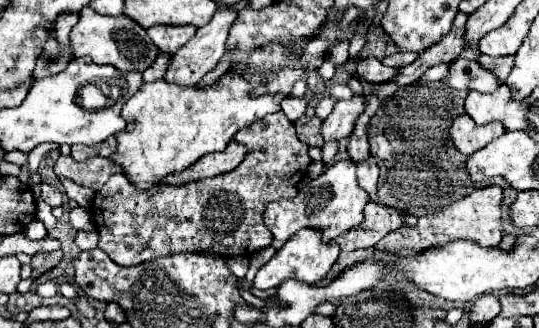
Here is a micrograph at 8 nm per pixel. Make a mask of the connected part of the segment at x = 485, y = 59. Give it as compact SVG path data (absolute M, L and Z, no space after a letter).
M482 54L478 58L478 62L484 64L484 68L496 72L502 80L506 80L508 74L510 74L510 70L514 68L514 56L498 56L498 58L492 58L492 56L484 56Z

